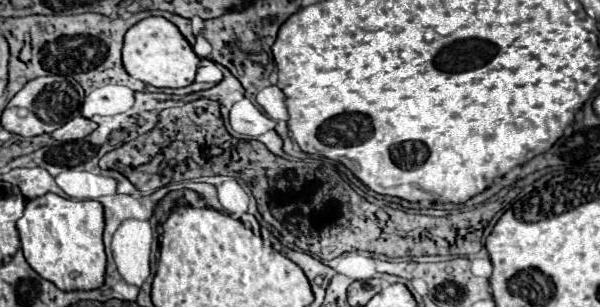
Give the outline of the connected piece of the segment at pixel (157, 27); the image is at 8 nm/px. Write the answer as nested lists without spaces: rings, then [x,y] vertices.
[[[147,17],[125,33],[123,65],[131,77],[147,85],[159,89],[163,87],[179,89],[195,81],[195,73],[199,69],[199,57],[193,53],[191,45],[183,39],[179,29],[171,21],[167,21],[165,17]]]

